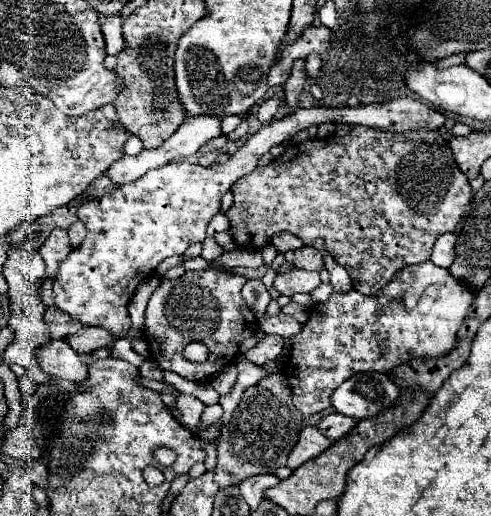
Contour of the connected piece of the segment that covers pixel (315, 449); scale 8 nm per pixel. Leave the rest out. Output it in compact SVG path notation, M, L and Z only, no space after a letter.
M307 425L303 431L301 431L301 439L297 441L297 447L291 451L289 455L289 463L287 467L291 469L297 469L301 467L303 463L315 459L317 455L321 455L325 449L329 449L333 445L331 439L327 439L317 427L313 425Z

